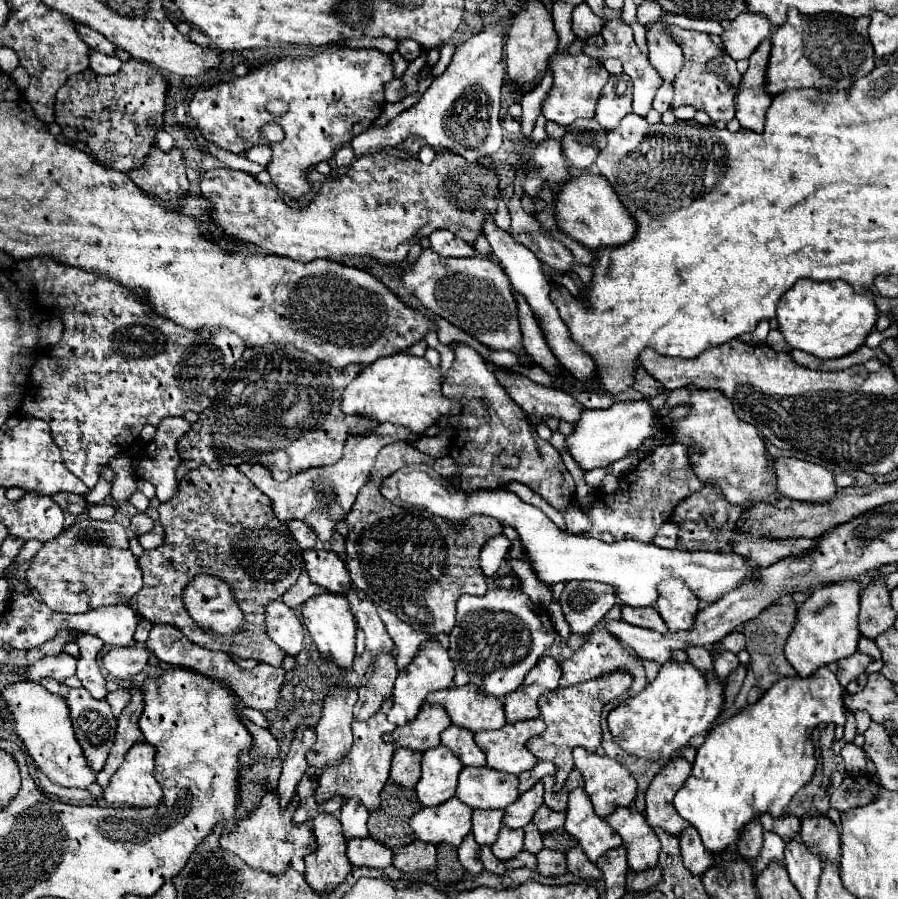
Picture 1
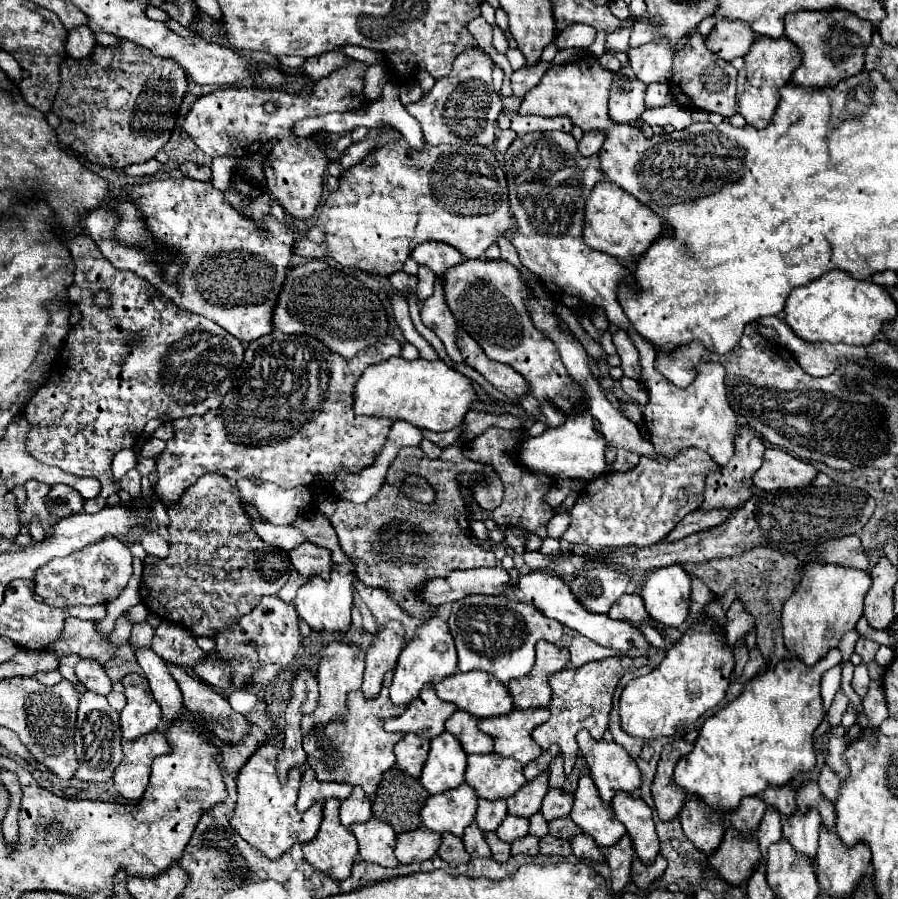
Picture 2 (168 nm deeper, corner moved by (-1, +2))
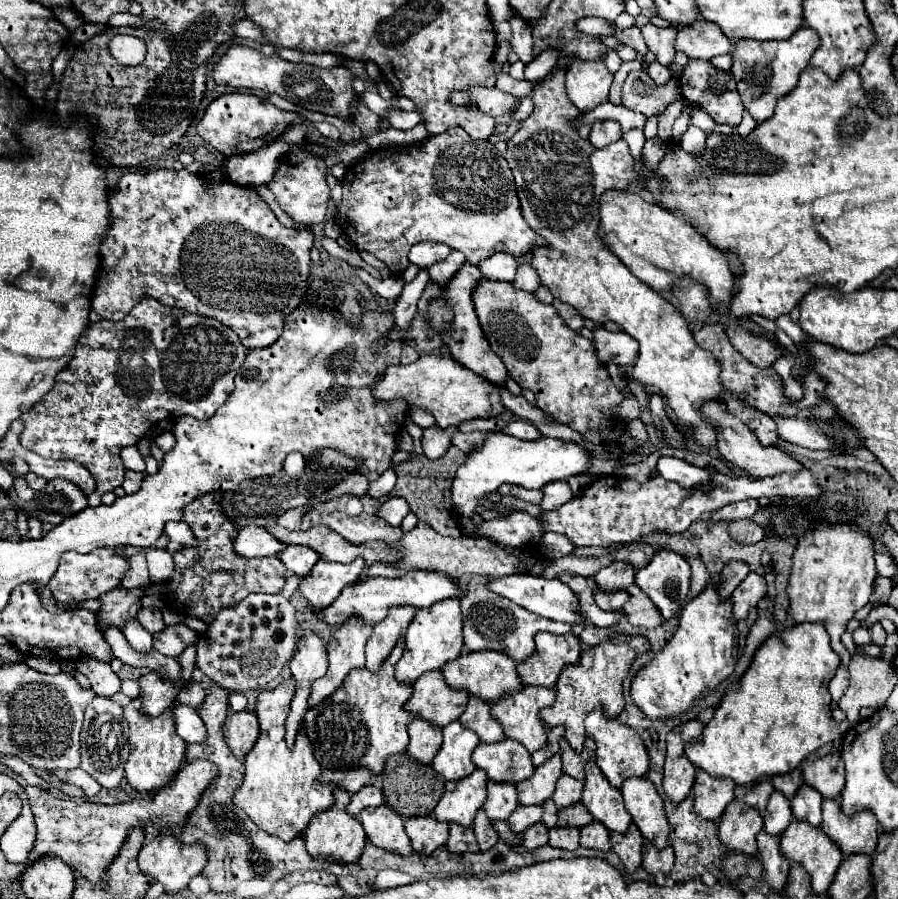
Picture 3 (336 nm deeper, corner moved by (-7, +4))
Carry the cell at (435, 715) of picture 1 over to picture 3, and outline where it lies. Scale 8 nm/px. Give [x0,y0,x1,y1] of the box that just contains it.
[405,669,469,727]

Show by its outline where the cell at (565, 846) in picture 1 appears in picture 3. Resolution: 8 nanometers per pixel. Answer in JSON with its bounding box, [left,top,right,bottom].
[557,801,593,831]

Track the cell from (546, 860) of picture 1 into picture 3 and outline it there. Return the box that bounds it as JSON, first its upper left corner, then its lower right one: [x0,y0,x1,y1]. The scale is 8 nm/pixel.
[549,827,579,851]

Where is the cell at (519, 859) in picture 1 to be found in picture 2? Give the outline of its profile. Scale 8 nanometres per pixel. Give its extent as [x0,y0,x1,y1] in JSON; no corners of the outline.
[511,835,539,855]

